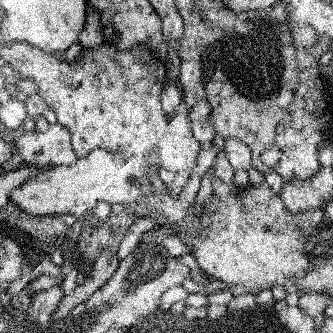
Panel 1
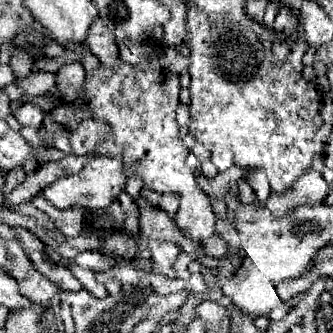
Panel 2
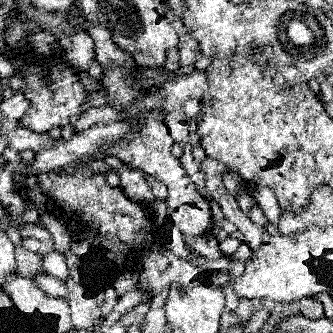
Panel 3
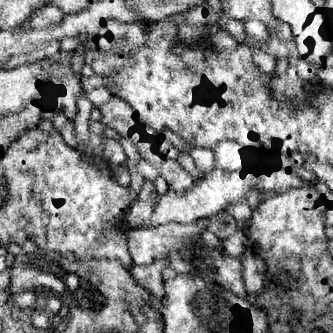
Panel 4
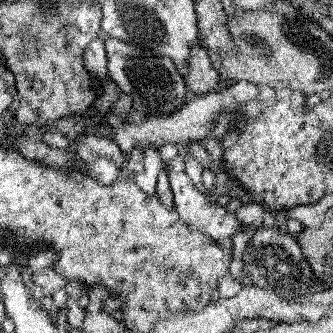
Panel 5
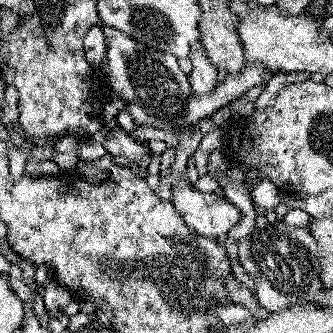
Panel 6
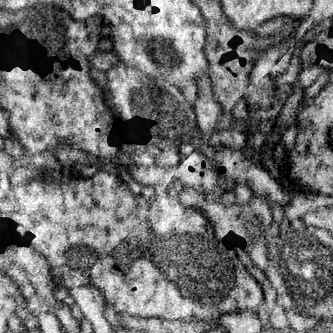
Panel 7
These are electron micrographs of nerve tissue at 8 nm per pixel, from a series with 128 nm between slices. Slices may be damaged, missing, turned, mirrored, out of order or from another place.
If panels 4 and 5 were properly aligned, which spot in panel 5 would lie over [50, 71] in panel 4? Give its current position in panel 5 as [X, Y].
[274, 272]

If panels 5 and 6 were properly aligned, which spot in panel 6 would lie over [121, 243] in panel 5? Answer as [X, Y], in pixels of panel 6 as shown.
[127, 254]

